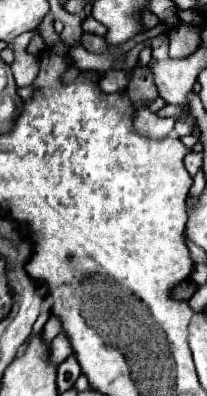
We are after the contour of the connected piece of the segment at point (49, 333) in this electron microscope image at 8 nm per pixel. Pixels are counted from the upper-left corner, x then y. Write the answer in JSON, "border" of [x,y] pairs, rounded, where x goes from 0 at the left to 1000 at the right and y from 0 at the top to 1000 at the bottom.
{"border":[[[246,795],[237,811],[227,811],[217,826],[208,826],[208,851],[217,851],[217,861],[237,866],[246,856],[266,856],[275,841],[285,841],[285,831],[295,831],[295,811],[285,811],[285,801],[275,801],[275,795]]]}

